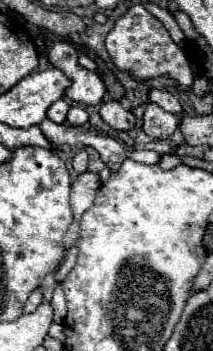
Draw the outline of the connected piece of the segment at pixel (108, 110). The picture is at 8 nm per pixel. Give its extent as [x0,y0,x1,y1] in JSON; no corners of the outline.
[100,100,136,130]

